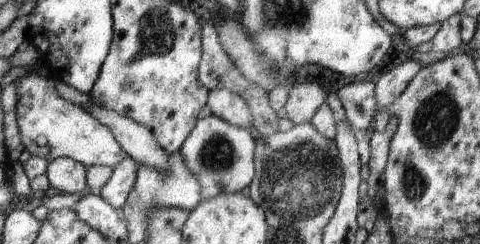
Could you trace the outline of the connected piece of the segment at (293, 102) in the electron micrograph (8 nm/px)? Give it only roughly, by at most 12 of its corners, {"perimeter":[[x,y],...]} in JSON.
{"perimeter":[[296,83],[284,105],[294,124],[310,122],[326,101],[320,85]]}

